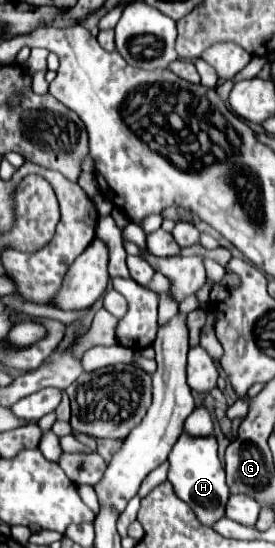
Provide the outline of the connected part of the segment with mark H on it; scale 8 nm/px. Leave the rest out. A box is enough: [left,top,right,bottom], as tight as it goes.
[169,433,229,525]

